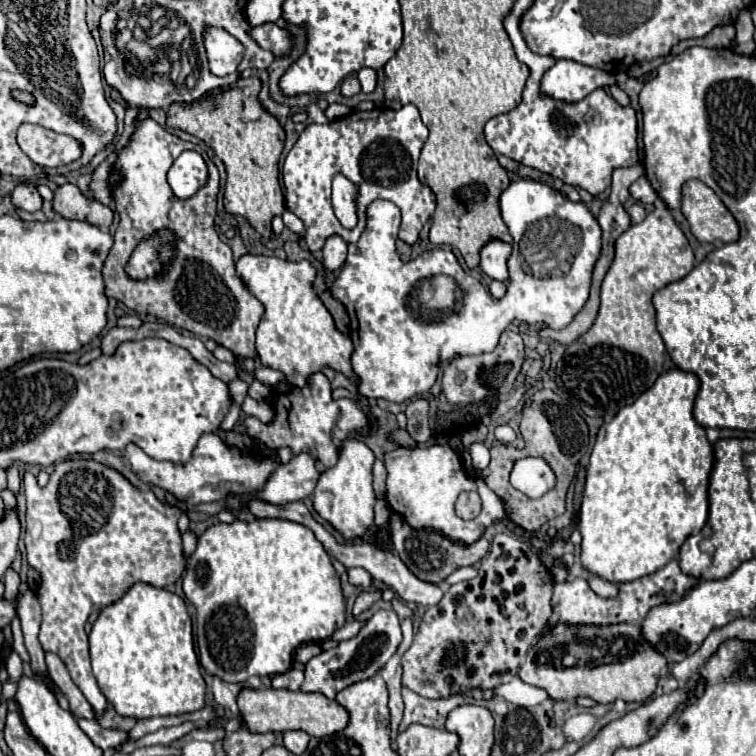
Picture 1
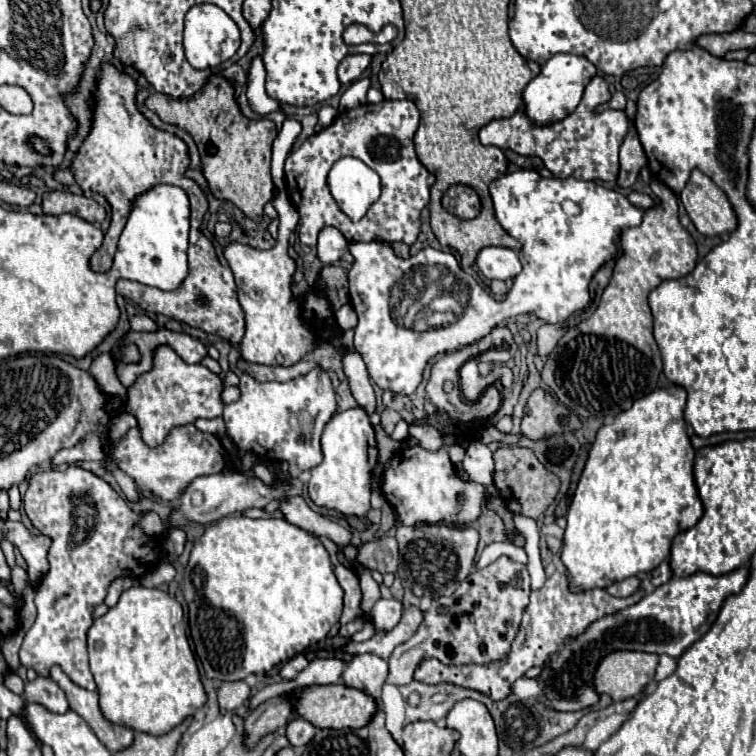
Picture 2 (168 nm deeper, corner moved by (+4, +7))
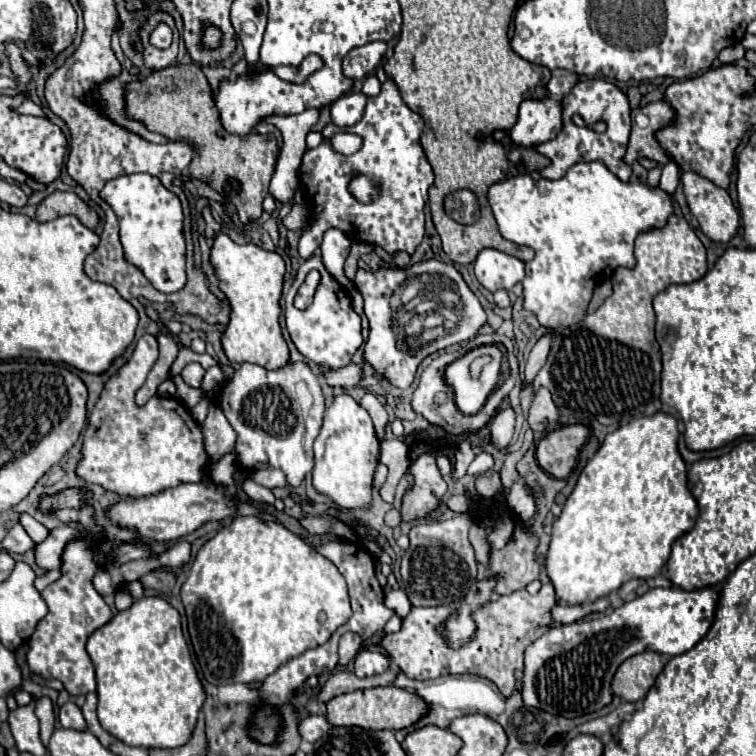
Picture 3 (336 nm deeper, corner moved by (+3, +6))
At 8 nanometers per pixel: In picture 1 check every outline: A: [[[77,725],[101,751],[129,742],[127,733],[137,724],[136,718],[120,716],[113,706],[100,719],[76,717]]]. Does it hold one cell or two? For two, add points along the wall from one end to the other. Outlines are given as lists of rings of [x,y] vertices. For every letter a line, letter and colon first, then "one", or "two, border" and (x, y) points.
A: two, border (97, 720), (103, 727), (122, 729), (127, 732)

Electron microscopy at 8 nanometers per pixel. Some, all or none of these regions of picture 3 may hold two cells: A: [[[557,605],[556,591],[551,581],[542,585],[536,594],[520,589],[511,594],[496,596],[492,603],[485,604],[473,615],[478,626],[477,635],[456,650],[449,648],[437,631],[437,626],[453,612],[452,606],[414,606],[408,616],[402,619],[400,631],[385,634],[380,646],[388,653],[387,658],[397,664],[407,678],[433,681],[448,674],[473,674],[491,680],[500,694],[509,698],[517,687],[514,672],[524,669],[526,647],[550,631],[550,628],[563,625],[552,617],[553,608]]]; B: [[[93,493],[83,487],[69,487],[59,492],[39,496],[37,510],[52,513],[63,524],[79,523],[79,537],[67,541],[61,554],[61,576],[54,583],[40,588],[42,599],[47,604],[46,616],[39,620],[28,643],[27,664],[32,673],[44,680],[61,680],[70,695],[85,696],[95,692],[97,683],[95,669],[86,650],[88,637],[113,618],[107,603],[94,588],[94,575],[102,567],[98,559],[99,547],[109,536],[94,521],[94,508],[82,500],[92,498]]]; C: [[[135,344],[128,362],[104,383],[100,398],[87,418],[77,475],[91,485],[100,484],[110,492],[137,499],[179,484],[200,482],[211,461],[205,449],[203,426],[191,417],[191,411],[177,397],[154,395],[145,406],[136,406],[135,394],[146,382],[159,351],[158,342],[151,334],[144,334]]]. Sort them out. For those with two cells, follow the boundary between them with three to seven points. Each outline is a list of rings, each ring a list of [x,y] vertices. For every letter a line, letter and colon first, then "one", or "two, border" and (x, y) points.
A: one
B: one
C: one

